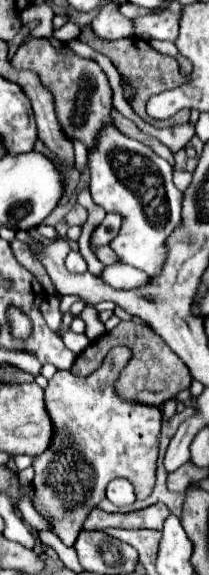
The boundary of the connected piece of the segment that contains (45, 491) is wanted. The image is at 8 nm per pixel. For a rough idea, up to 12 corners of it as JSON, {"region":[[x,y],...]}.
{"region":[[130,349],[44,389],[34,507],[74,545],[106,485],[156,485],[160,409],[116,393]]}

